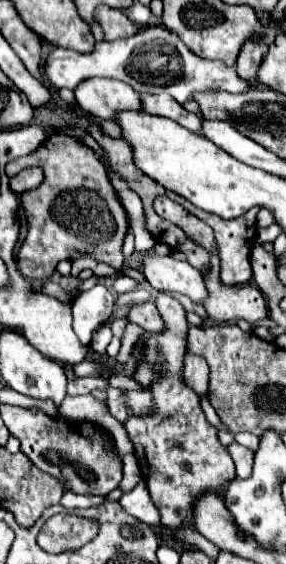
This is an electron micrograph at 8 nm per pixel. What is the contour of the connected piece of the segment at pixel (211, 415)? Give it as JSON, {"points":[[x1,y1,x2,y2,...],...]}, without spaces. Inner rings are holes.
{"points":[[204,397,204,398,205,399,200,400,200,404,202,406,202,409,205,413,207,420,218,430,228,430,226,426,224,426,220,421,220,419,218,418,214,408,210,404,209,398,208,397]]}

